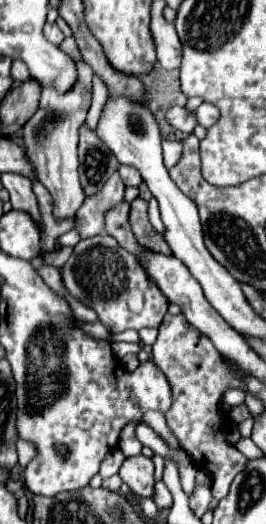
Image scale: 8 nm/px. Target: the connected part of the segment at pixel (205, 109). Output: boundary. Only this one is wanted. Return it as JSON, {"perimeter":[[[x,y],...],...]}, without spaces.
{"perimeter":[[[202,103],[198,109],[196,109],[196,119],[202,127],[210,129],[218,119],[220,119],[220,111],[218,107],[214,107],[212,103]]]}

